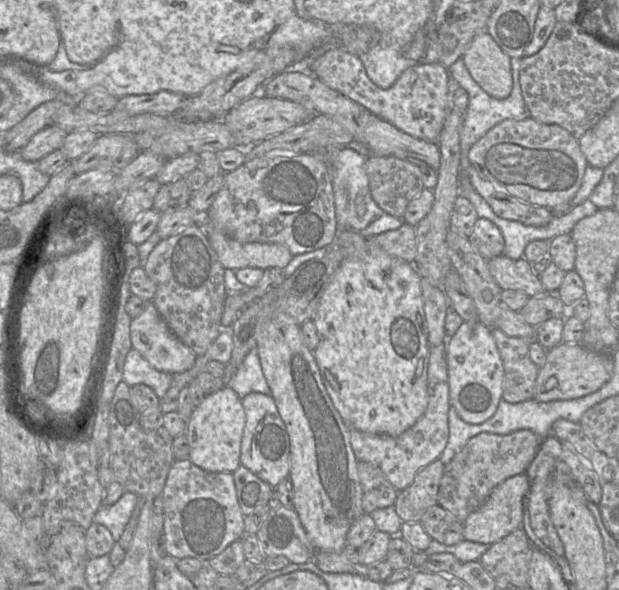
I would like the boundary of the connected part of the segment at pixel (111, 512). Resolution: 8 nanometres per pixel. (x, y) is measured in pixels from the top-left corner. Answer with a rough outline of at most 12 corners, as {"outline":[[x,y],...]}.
{"outline":[[125,492],[100,506],[92,522],[119,541],[139,499]]}

